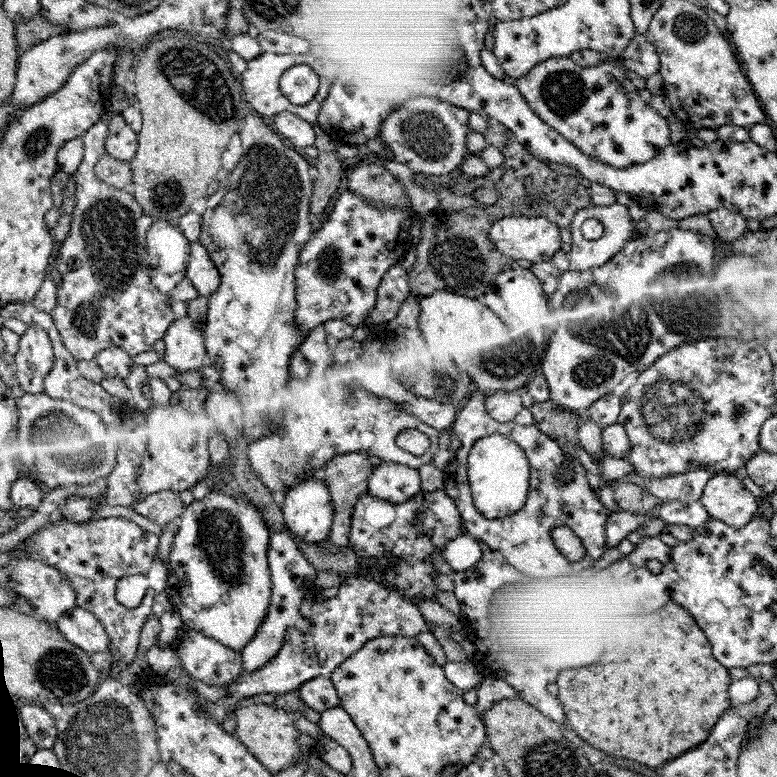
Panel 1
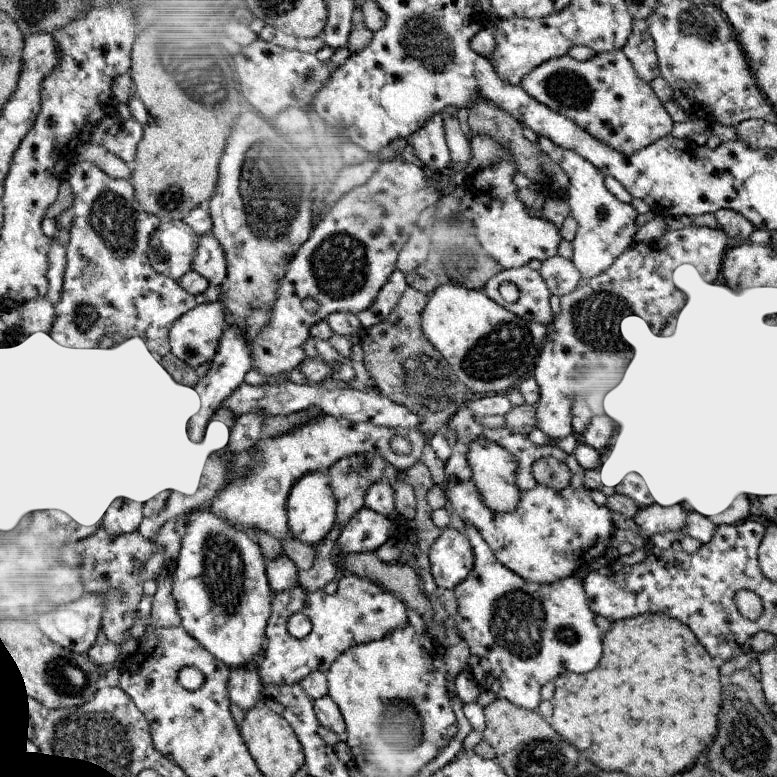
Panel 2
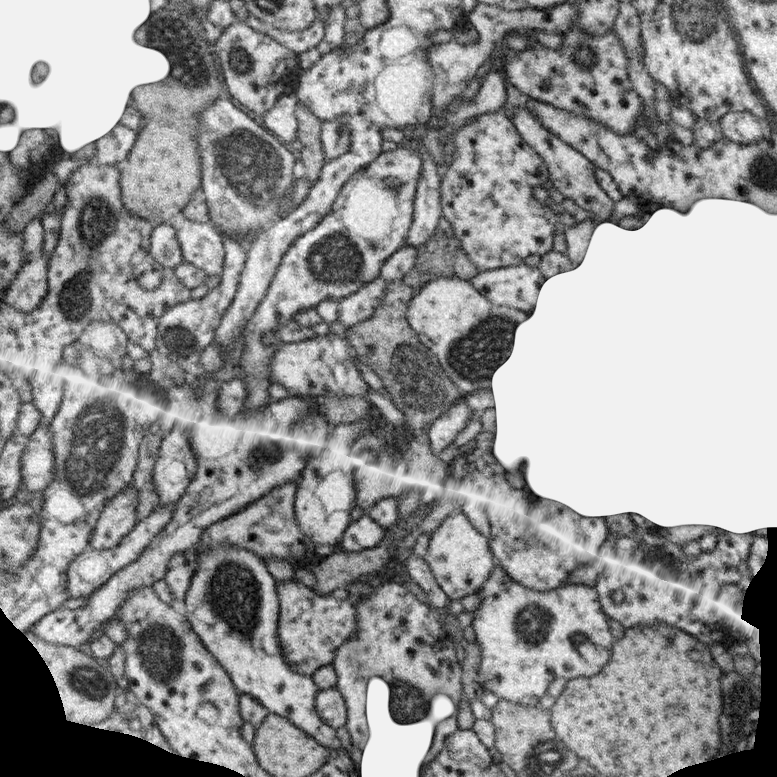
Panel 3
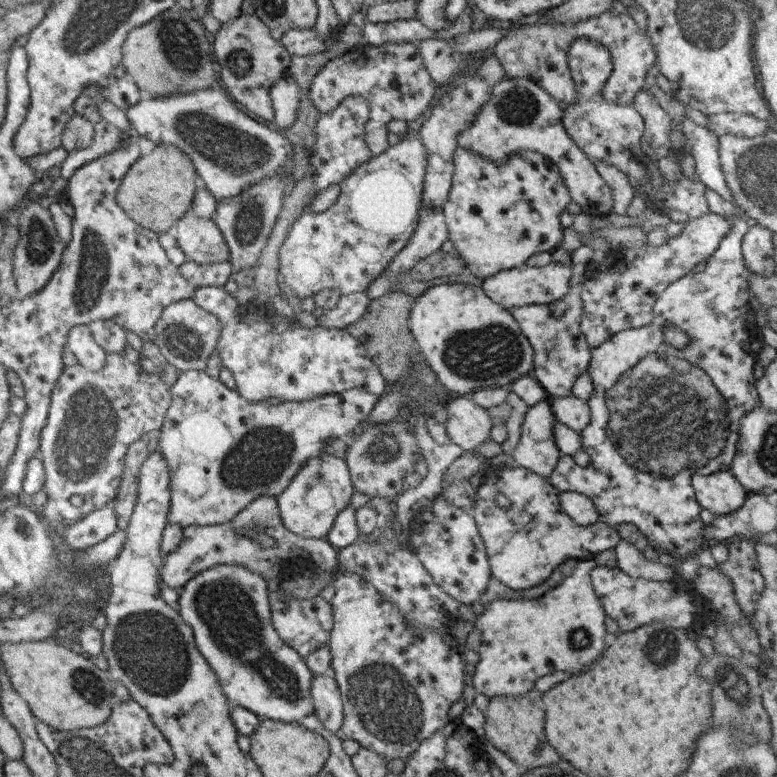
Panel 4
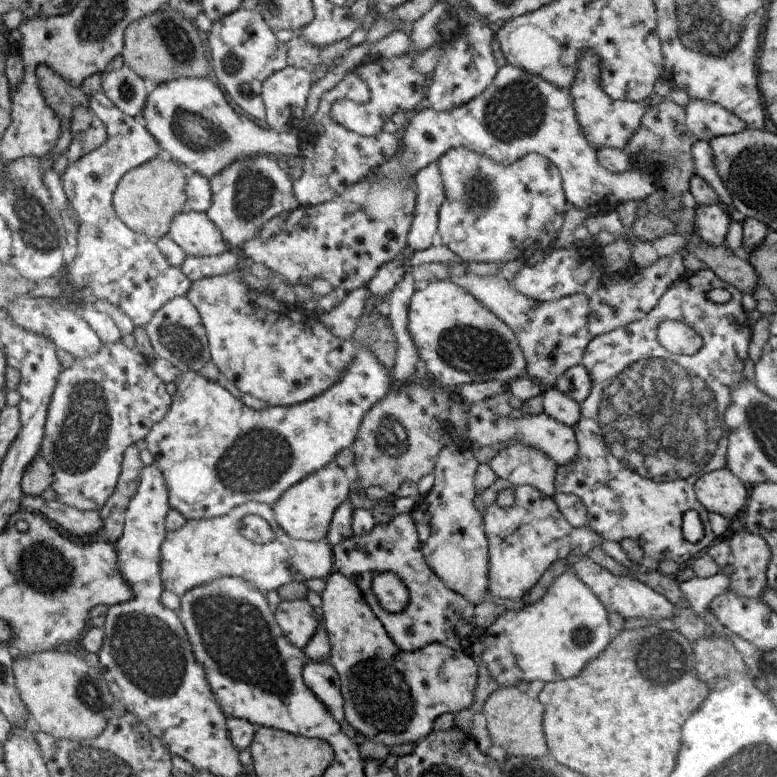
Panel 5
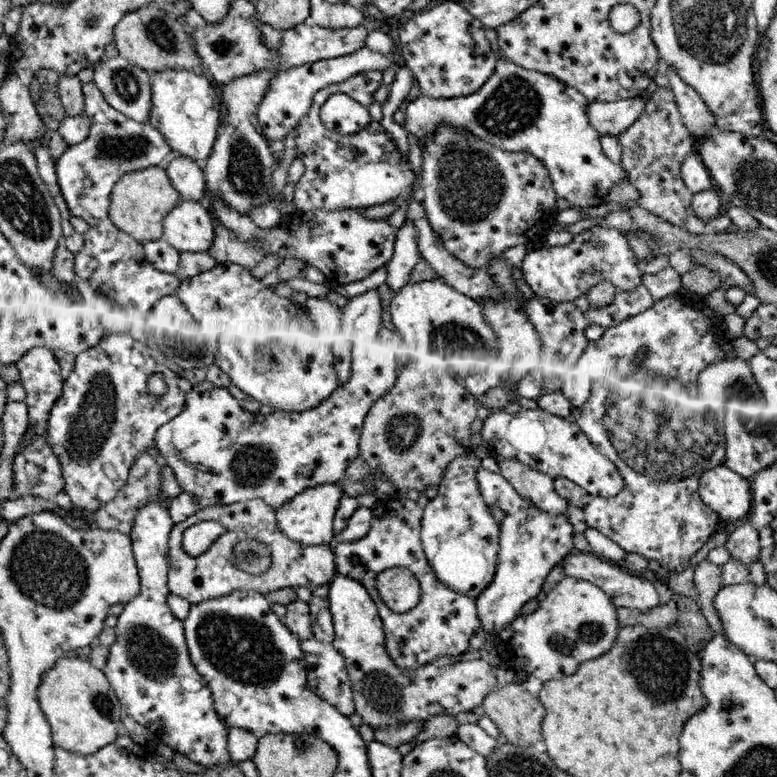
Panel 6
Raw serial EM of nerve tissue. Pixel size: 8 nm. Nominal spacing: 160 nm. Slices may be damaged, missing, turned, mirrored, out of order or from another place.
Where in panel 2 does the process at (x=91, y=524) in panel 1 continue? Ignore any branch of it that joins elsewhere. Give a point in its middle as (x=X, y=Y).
(x=110, y=565)

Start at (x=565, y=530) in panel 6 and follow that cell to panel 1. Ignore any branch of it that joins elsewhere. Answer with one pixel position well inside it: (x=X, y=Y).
(x=524, y=539)

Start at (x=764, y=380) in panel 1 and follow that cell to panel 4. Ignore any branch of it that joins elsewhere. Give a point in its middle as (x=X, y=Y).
(x=659, y=416)

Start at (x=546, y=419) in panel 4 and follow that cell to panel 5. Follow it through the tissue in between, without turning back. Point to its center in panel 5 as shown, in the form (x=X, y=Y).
(x=522, y=466)

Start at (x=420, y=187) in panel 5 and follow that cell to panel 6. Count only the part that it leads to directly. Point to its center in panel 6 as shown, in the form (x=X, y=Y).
(x=408, y=254)

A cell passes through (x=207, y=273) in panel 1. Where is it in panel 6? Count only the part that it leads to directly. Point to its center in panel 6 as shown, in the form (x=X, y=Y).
(x=191, y=227)

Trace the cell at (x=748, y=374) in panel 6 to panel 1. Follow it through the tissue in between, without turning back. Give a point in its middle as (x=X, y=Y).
(x=766, y=470)

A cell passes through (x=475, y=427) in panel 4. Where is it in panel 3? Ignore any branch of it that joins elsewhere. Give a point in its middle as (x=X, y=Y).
(x=440, y=434)

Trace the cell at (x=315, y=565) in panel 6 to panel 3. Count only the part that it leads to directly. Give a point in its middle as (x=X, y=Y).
(x=269, y=527)

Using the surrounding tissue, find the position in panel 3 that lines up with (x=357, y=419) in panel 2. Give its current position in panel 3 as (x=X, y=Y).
(x=350, y=417)

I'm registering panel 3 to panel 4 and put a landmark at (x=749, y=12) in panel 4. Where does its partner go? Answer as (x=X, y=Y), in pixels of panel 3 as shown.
(x=742, y=10)

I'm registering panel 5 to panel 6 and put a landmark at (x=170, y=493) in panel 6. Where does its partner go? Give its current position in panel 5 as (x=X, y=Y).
(x=165, y=492)

